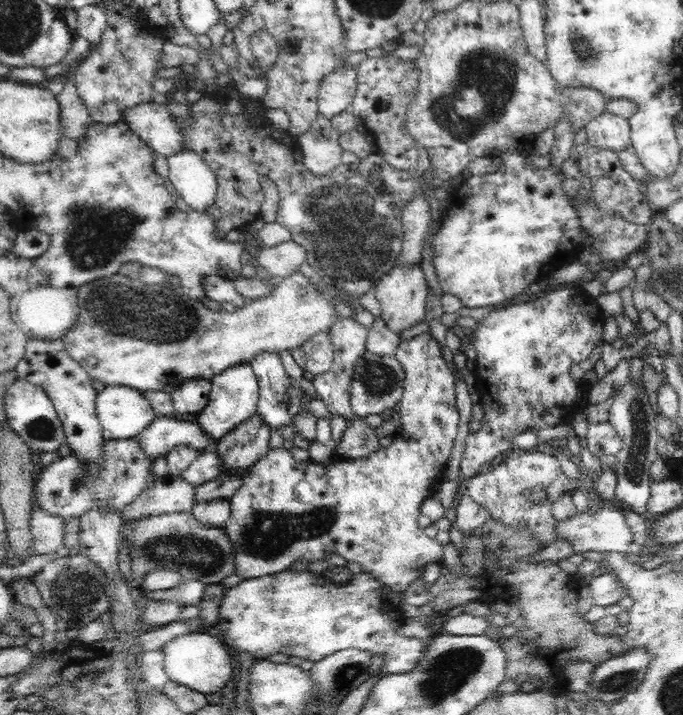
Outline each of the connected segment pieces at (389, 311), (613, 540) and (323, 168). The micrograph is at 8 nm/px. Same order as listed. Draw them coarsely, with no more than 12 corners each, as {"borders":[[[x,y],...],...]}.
{"borders":[[[421,264],[392,268],[374,284],[396,335],[422,322],[428,282]],[[602,505],[556,520],[574,553],[638,555],[624,512]],[[318,115],[297,137],[303,164],[322,178],[342,163],[341,134]]]}

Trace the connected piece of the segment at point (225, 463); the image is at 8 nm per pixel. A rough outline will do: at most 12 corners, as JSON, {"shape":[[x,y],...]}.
{"shape":[[260,414],[219,440],[222,472],[250,470],[270,450]]}

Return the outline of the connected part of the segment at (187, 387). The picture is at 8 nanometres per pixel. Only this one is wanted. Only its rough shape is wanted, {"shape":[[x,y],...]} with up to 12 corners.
{"shape":[[187,380],[171,392],[173,408],[197,415],[211,381]]}

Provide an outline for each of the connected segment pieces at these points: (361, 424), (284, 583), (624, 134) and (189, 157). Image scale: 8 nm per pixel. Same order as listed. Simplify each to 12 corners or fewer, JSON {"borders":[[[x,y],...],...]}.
{"borders":[[[355,418],[341,441],[337,458],[360,459],[381,447],[374,428]],[[364,572],[244,579],[212,624],[256,660],[356,648],[411,672],[433,640]],[[608,109],[586,126],[593,146],[631,147],[628,119]],[[196,152],[168,157],[168,179],[190,210],[215,204],[218,178]]]}

